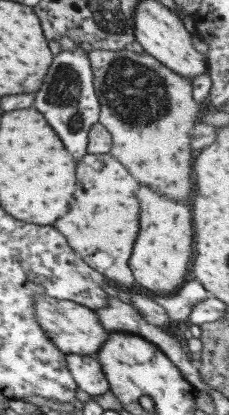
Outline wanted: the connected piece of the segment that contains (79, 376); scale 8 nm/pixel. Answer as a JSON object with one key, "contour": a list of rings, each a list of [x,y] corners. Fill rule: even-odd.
{"contour":[[[66,354],[66,363],[79,389],[91,397],[110,391],[110,384],[100,362],[95,357],[80,354]]]}

